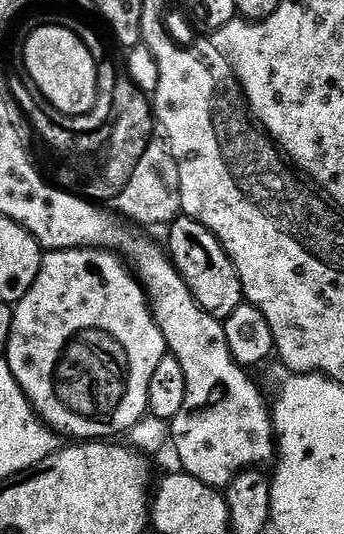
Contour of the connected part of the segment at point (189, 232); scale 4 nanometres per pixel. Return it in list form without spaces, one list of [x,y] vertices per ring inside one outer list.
[[[185,216],[175,218],[168,226],[168,231],[170,231],[170,246],[168,245],[170,261],[173,262],[182,279],[188,284],[192,296],[198,302],[198,307],[219,320],[225,320],[228,316],[232,316],[232,312],[236,312],[236,308],[243,305],[244,295],[236,268],[224,252],[220,240],[208,228],[204,228],[204,224]]]

